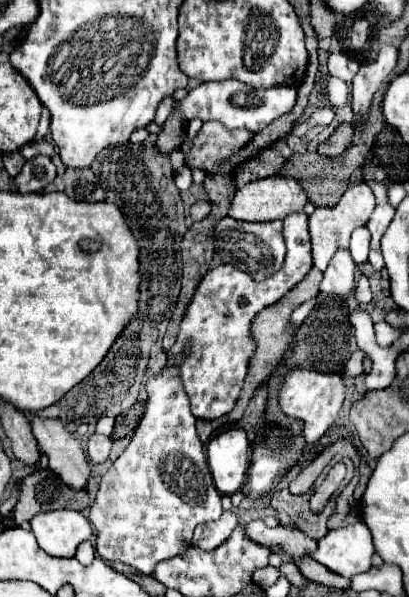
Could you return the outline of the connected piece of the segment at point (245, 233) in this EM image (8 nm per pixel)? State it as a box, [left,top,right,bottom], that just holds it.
[215,217,283,281]

